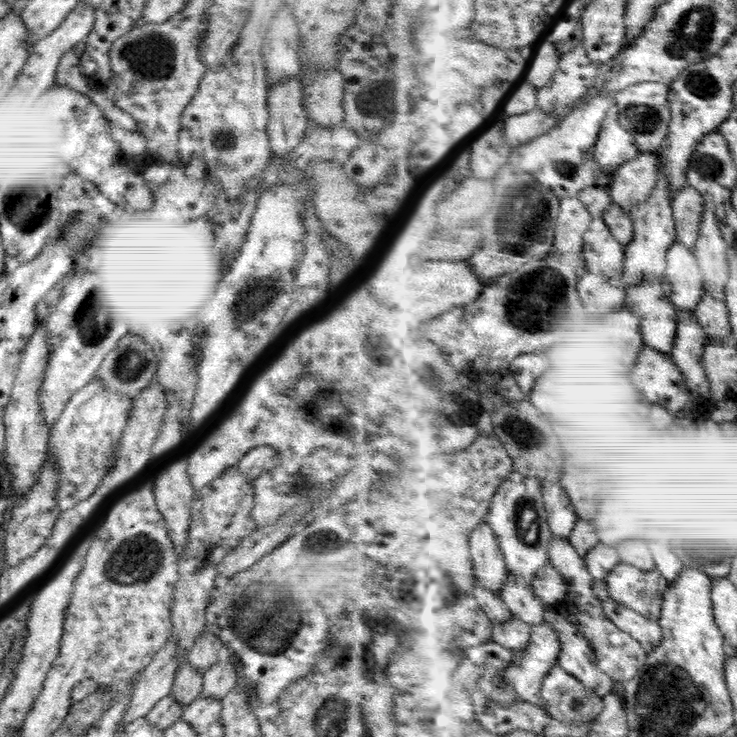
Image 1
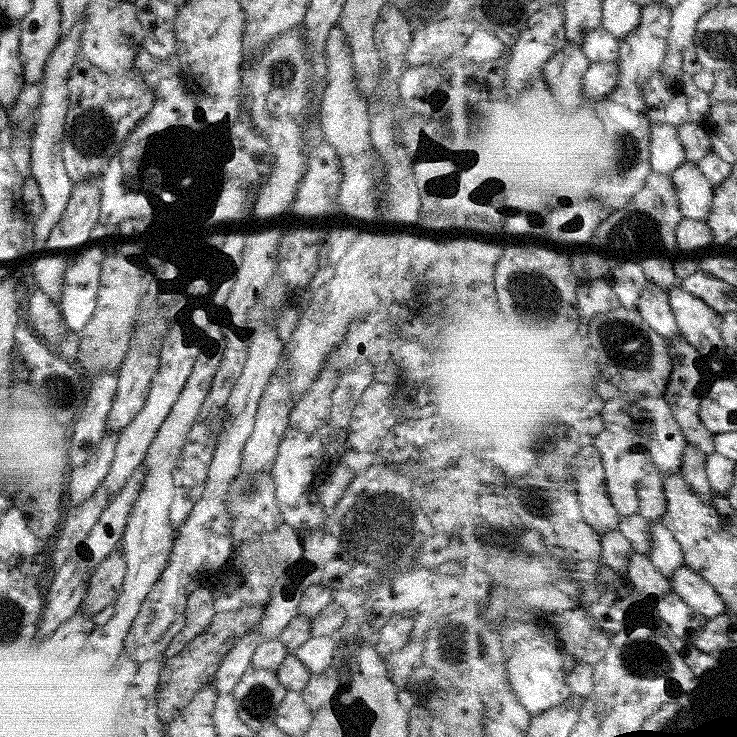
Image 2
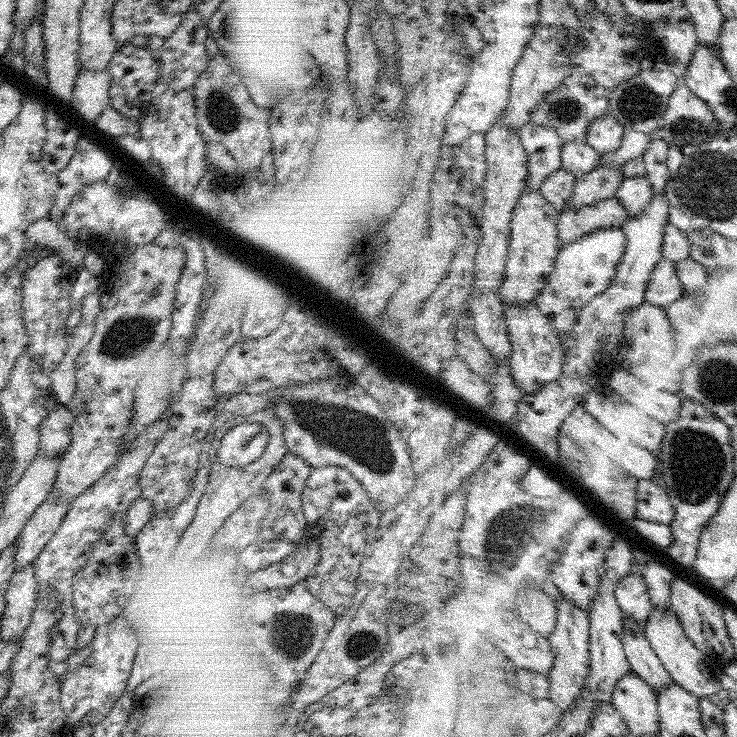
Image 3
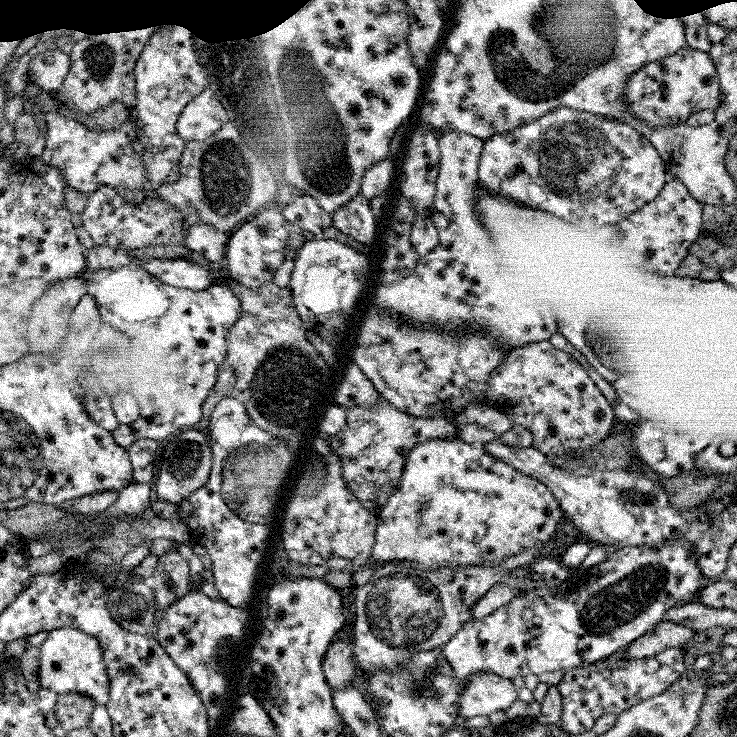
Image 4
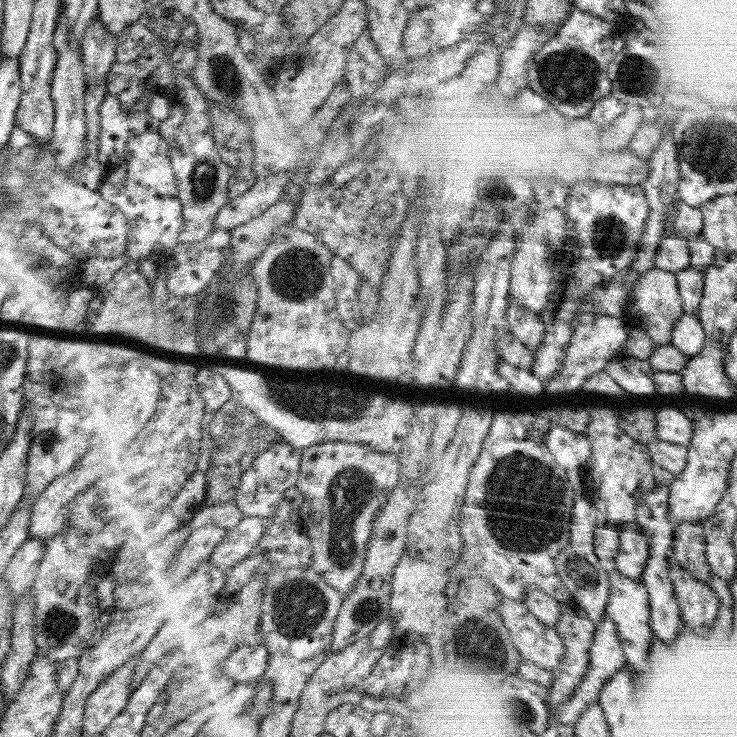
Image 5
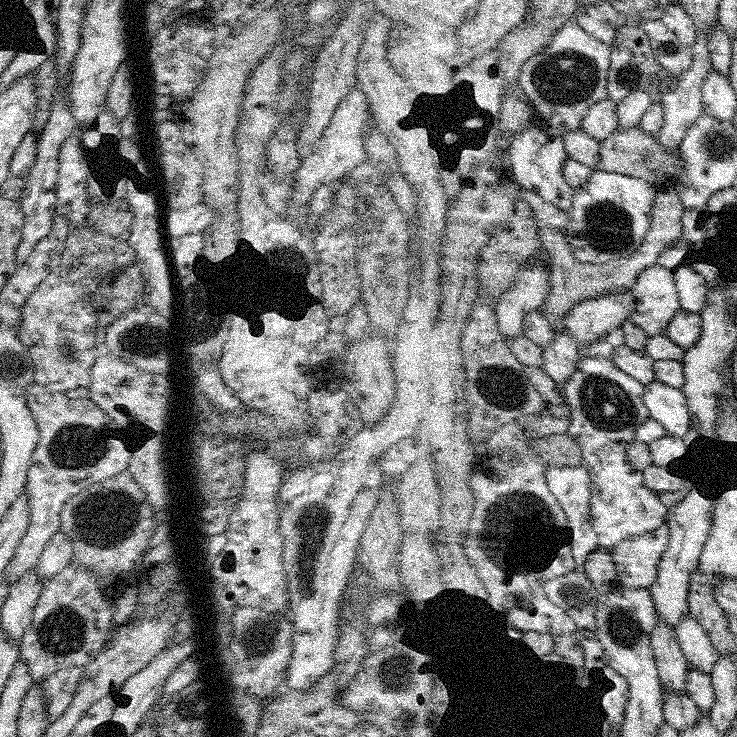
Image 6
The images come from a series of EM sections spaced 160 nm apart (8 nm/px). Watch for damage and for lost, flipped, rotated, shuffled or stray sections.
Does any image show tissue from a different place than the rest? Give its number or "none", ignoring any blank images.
4

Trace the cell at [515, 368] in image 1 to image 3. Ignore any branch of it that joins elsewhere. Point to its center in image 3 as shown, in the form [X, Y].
[585, 441]

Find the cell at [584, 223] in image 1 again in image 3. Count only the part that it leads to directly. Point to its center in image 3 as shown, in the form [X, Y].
[638, 194]

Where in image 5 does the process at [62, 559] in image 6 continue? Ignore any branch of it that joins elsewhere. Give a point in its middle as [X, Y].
[48, 516]

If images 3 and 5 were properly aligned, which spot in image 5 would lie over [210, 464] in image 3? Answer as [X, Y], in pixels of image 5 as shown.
[206, 439]

